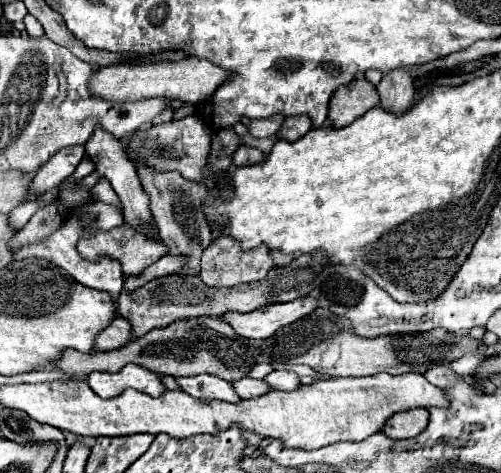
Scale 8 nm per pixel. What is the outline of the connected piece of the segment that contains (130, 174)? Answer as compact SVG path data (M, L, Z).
M98 128L98 132L94 132L94 136L90 136L90 140L84 144L84 148L86 148L86 154L90 156L90 160L96 164L98 174L108 178L112 188L114 188L114 192L120 196L122 206L124 206L124 222L130 224L132 228L156 238L156 234L148 226L142 226L144 222L152 222L152 214L150 214L150 208L148 208L148 196L142 190L142 184L138 180L136 168L134 168L132 160L126 156L126 150L120 144L120 140L110 136L110 132L106 132L104 128Z

